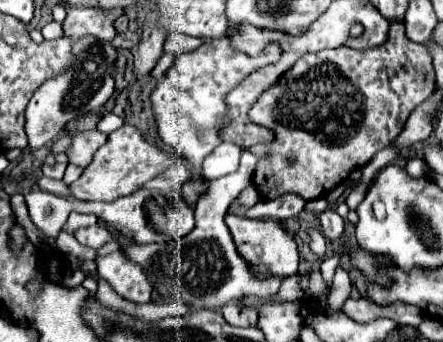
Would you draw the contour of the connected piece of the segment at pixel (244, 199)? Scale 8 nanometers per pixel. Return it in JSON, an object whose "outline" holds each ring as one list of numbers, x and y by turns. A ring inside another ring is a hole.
{"outline":[[249,185,247,189,243,189,241,191,241,195,235,199,235,203,231,205,231,209,229,209,229,213,237,213,239,209,249,209,249,207,253,207,255,203,259,203,261,201,261,195,259,195,259,191,253,187,253,185]]}

